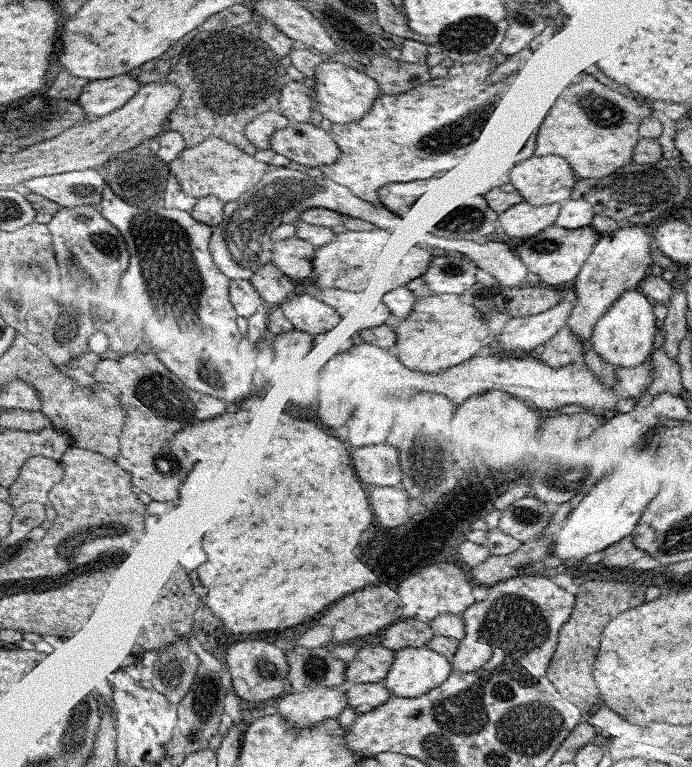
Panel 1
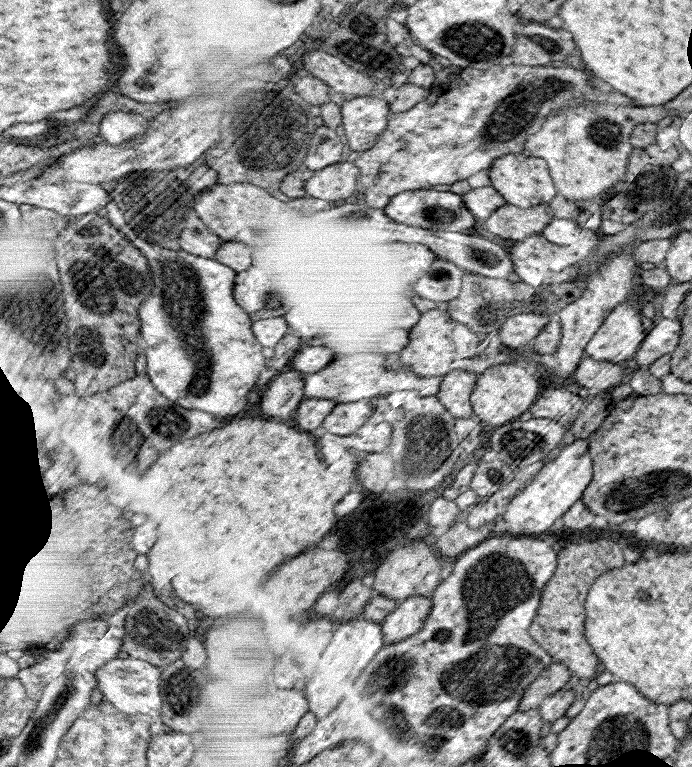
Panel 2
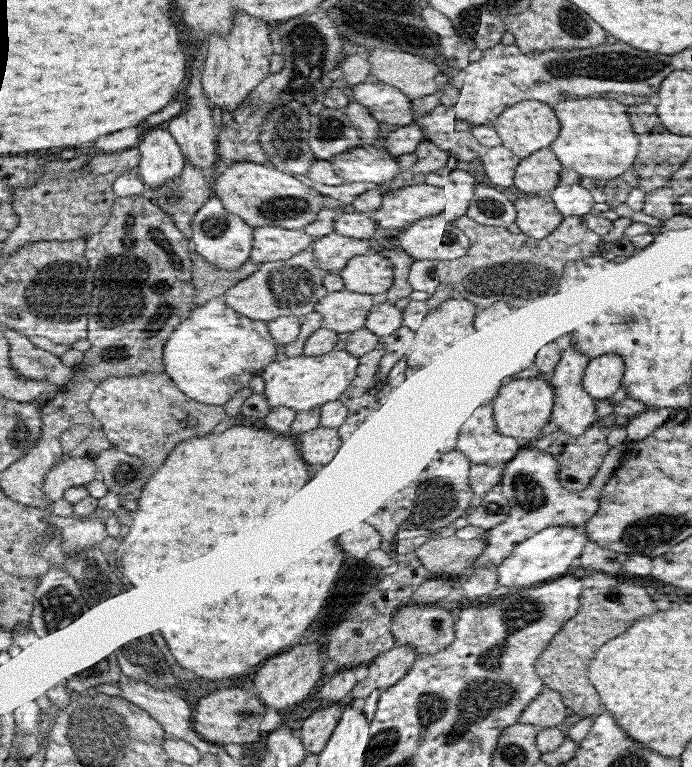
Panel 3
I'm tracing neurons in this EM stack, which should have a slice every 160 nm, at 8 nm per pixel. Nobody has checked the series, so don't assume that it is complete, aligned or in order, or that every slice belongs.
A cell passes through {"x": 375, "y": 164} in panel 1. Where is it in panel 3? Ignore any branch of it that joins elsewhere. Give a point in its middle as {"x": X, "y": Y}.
{"x": 479, "y": 93}

